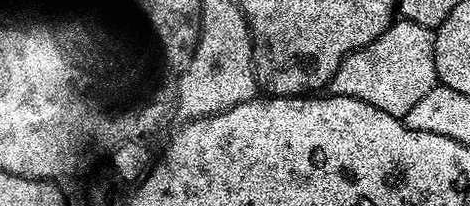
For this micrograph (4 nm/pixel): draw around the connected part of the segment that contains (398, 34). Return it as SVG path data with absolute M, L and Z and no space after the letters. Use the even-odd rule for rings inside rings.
M400 18L386 27L381 37L341 61L337 73L333 73L329 91L332 95L365 101L381 109L381 113L402 117L436 86L434 30Z

